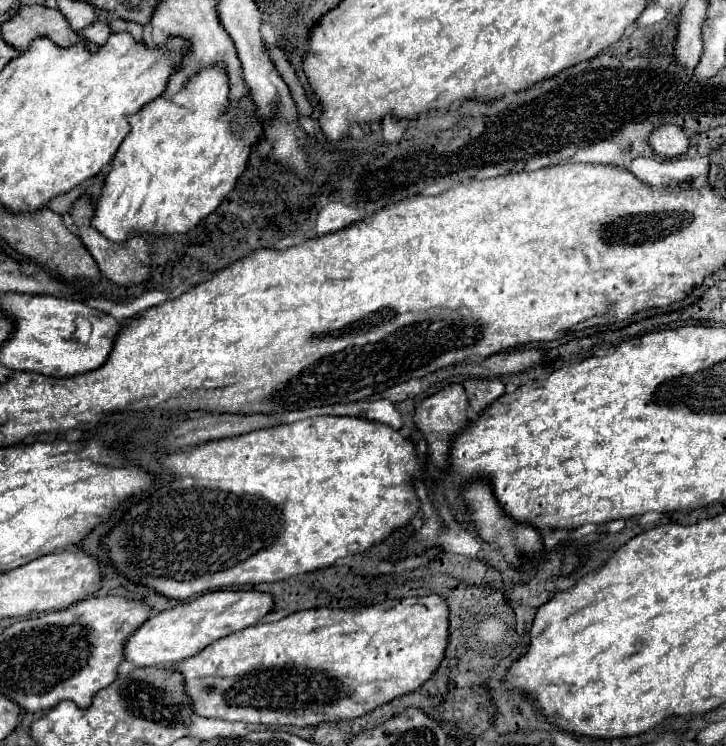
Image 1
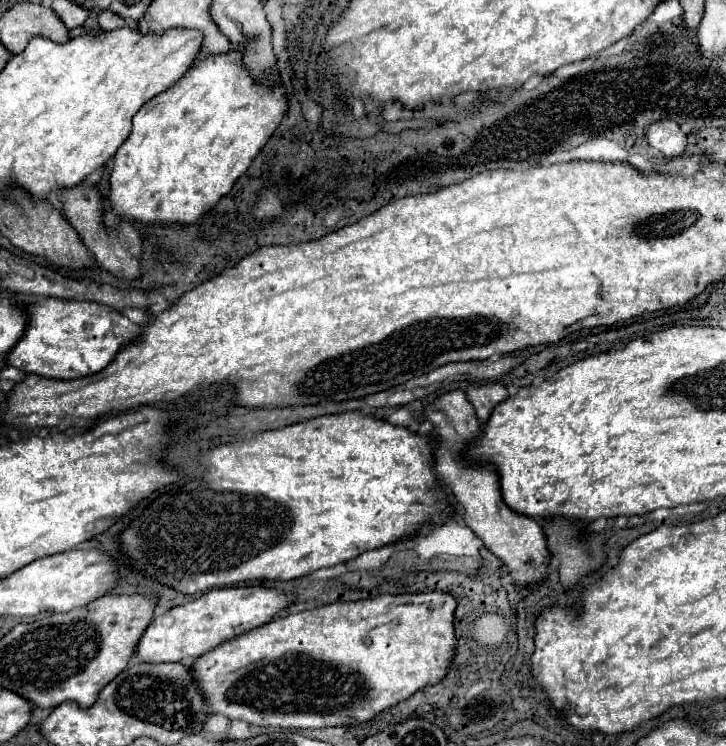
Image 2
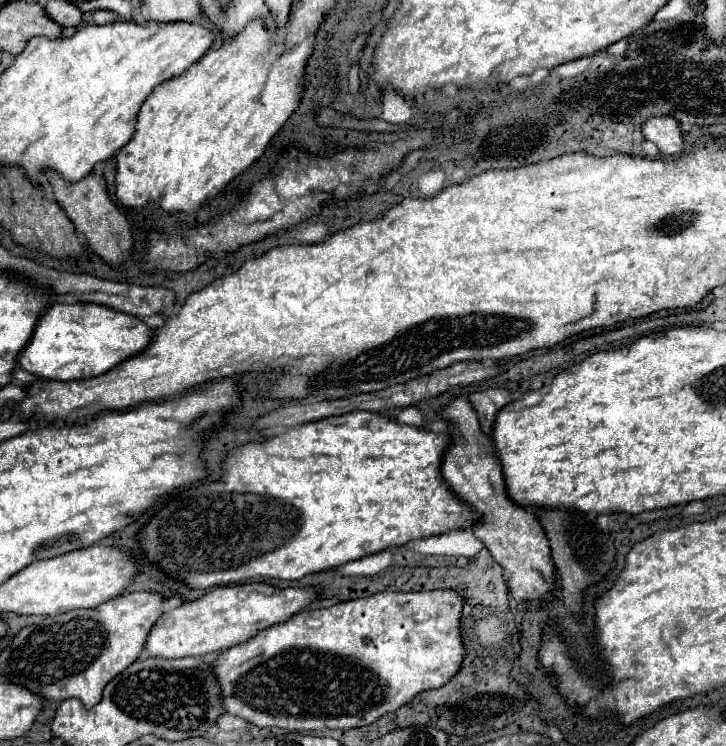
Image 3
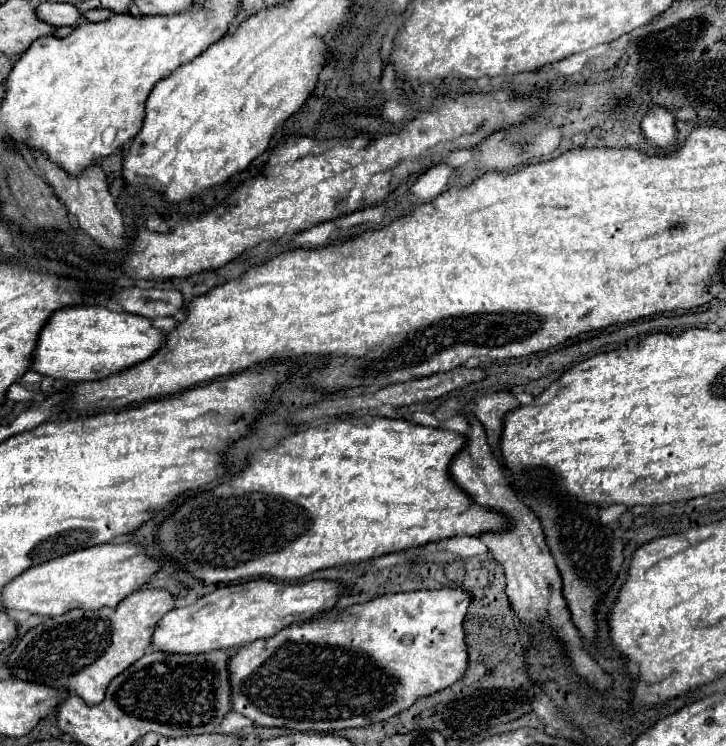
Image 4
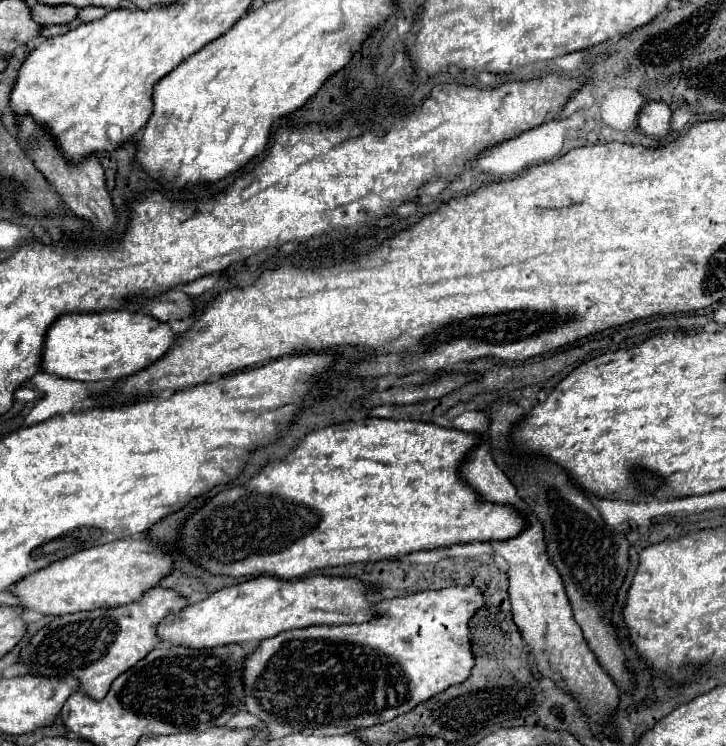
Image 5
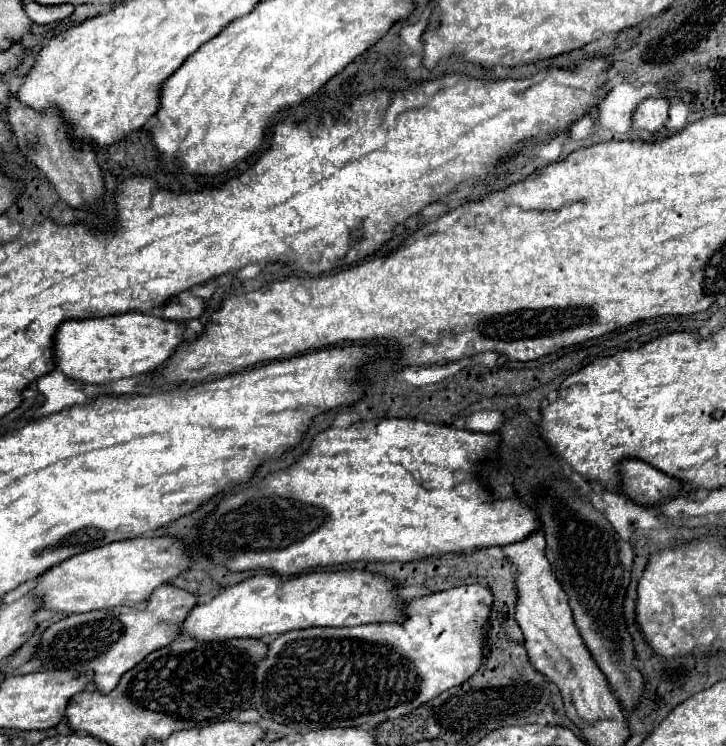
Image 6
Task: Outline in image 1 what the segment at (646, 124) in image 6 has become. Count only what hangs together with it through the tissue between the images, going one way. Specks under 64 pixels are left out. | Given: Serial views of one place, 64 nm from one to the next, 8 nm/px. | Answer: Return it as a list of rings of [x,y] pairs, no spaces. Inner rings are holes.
[[[664,124],[650,134],[650,146],[662,158],[676,158],[686,154],[686,150],[690,148],[690,142],[680,126]]]

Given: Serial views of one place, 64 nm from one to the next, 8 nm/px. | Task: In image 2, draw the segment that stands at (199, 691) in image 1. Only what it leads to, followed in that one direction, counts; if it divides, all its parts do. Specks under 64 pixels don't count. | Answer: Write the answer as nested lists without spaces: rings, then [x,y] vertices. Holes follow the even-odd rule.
[[[426,592],[426,594],[402,594],[402,596],[378,596],[372,600],[362,602],[336,602],[314,610],[304,610],[290,614],[286,618],[276,618],[268,624],[262,624],[254,630],[248,630],[240,636],[234,636],[228,642],[222,642],[208,654],[202,654],[196,658],[190,666],[192,678],[196,680],[196,686],[204,694],[204,704],[210,714],[224,714],[230,720],[242,720],[254,726],[272,726],[272,728],[324,728],[324,726],[342,726],[342,724],[362,724],[374,718],[378,712],[398,704],[400,700],[410,698],[414,692],[428,684],[436,684],[444,678],[448,670],[448,662],[452,662],[452,650],[456,646],[454,642],[454,608],[456,600],[446,592]]]

